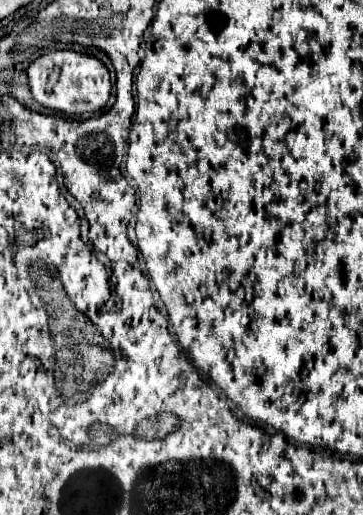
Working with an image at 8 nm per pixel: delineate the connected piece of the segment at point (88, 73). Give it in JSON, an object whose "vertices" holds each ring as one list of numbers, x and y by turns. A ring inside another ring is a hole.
{"vertices":[[47,51,37,61,29,65,27,71,29,85,33,97,49,109,63,111,69,115,81,115,81,113,95,113,101,107,105,107,109,95,111,95,111,75,109,69,89,53,79,51]]}

